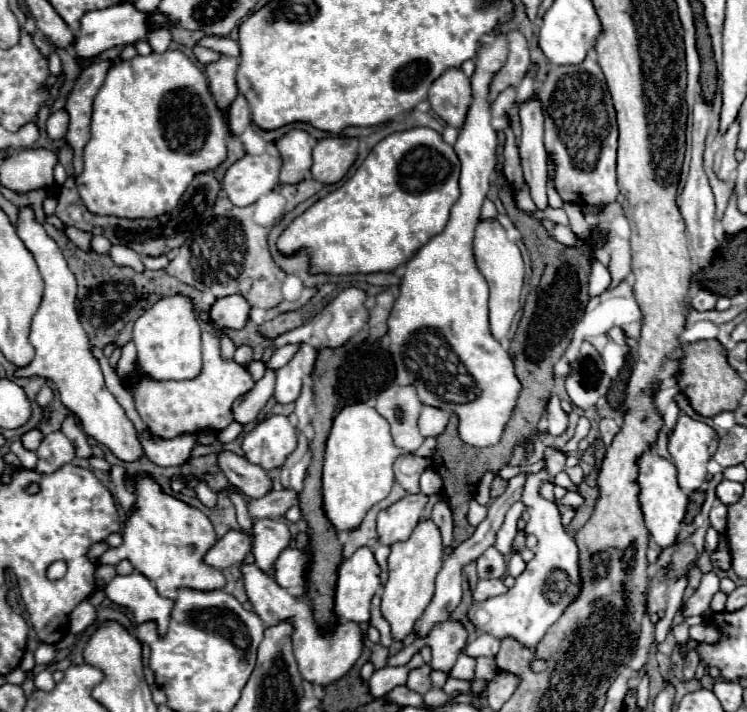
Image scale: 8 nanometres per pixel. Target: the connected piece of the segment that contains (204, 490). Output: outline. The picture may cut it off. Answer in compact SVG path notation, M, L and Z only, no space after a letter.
M199 481L197 487L195 487L195 491L197 491L197 497L199 497L207 507L215 507L215 503L217 503L217 495L209 489L207 481Z

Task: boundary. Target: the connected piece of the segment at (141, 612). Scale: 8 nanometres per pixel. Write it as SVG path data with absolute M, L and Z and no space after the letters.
M133 571L131 575L117 575L105 587L105 593L113 603L129 607L137 623L155 621L161 635L167 631L173 601L161 597L153 581L143 577L139 571Z

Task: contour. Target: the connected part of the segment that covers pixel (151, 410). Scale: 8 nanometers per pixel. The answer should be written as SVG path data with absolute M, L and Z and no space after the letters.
M203 333L203 371L191 381L153 381L139 377L133 385L135 407L143 423L159 437L177 437L179 433L199 433L203 429L221 431L233 421L231 405L237 397L251 391L255 381L245 367L235 361L223 361L219 337Z

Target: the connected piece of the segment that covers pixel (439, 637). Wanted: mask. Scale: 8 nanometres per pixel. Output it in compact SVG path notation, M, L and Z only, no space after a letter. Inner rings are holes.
M447 621L439 627L435 627L429 637L419 638L414 632L407 637L411 637L413 641L403 647L397 655L389 657L387 659L387 665L395 667L395 665L405 665L413 653L417 653L423 645L429 645L431 651L433 651L433 659L431 659L431 667L437 669L437 671L443 671L445 675L451 673L455 661L457 661L457 655L463 651L465 647L465 641L467 641L467 631L463 625L459 623L453 623L453 621Z

